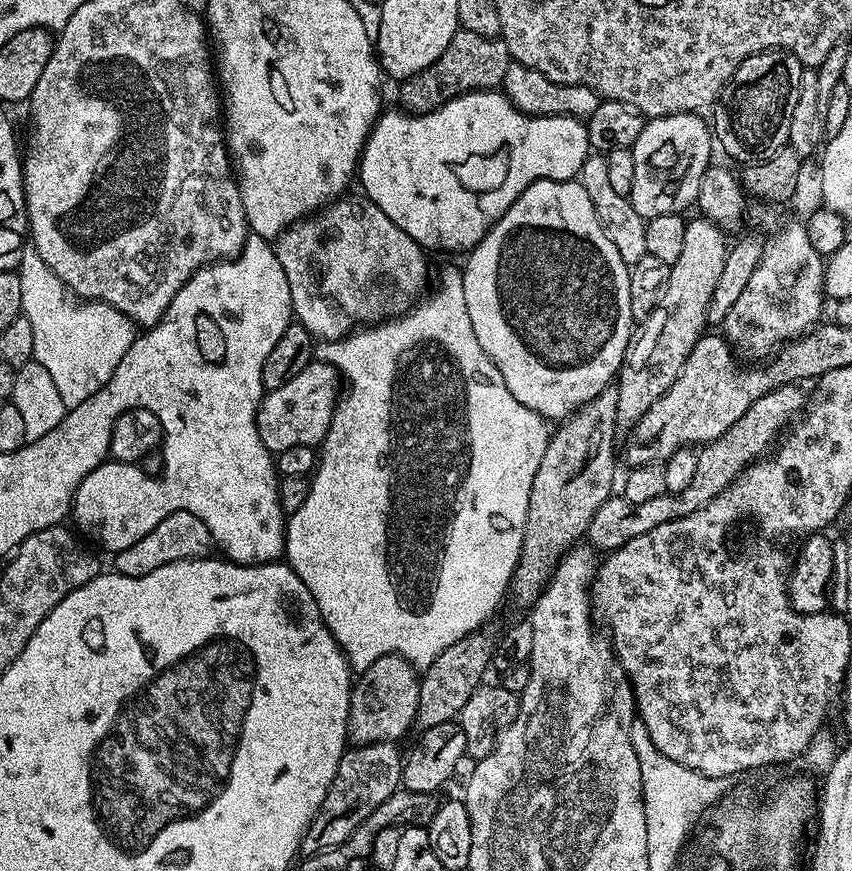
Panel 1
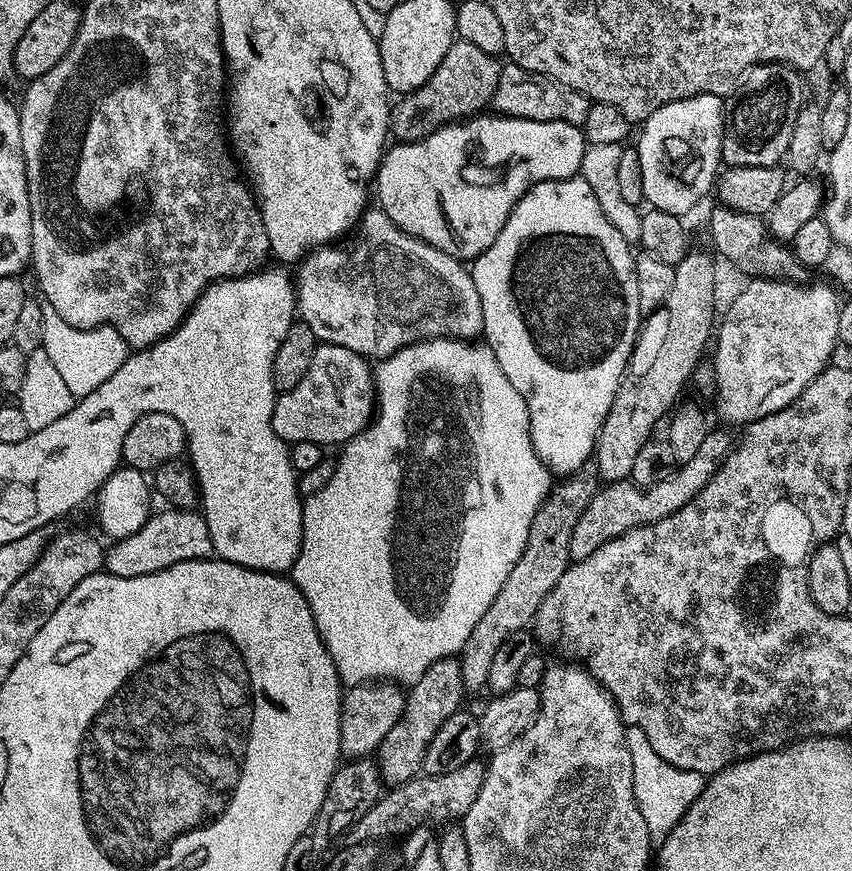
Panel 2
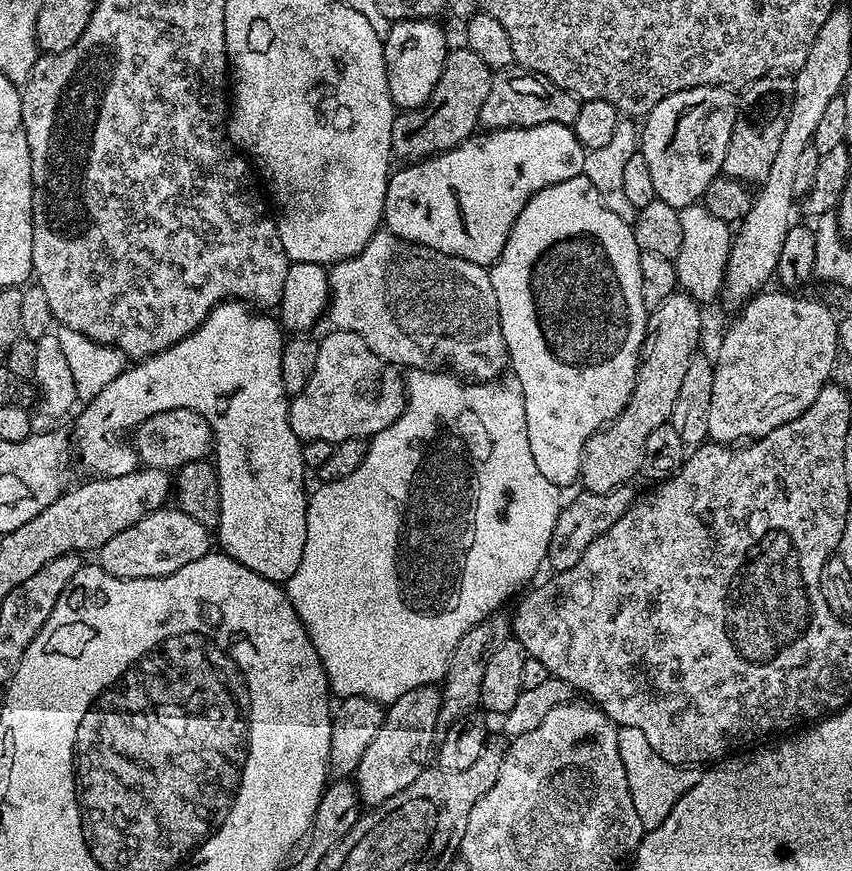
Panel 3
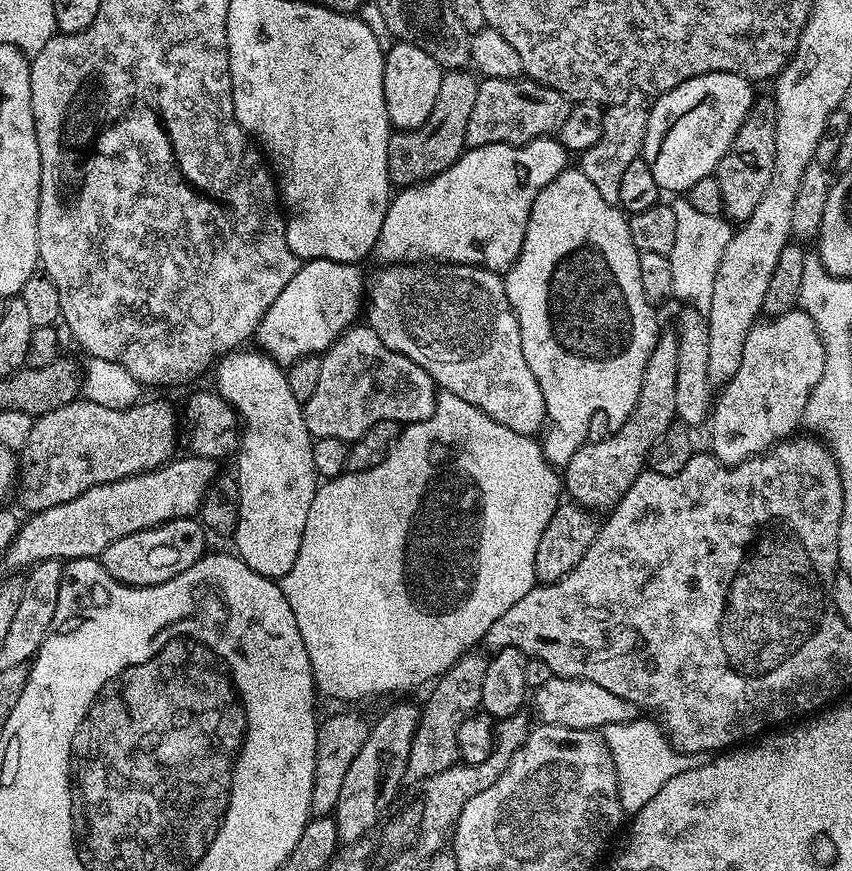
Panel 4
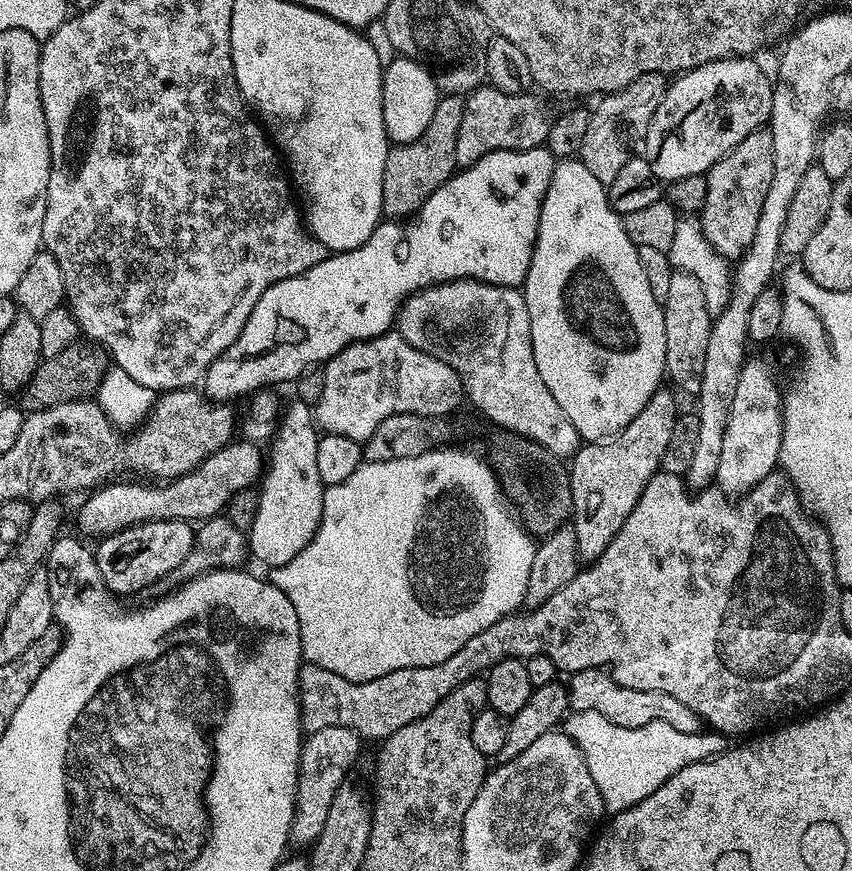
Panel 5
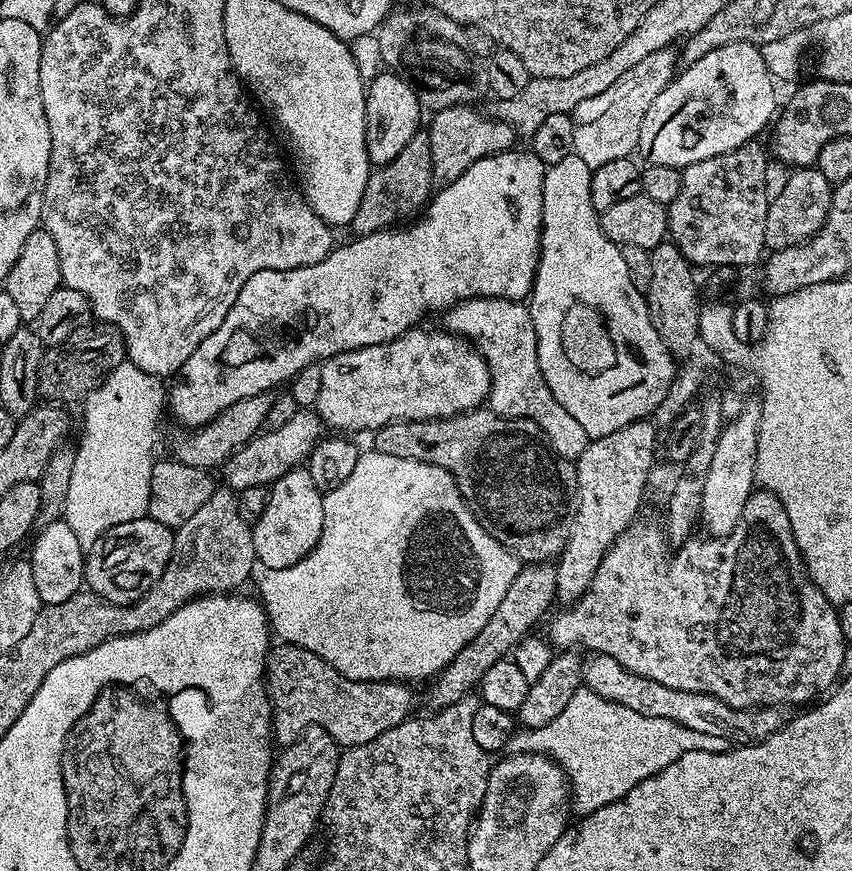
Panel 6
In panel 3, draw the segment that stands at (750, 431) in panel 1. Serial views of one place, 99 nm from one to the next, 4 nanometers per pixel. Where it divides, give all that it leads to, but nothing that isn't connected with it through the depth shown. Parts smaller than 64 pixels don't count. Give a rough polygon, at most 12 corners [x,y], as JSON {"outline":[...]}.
{"outline":[[631,483],[561,507],[546,561],[570,570],[634,503]]}

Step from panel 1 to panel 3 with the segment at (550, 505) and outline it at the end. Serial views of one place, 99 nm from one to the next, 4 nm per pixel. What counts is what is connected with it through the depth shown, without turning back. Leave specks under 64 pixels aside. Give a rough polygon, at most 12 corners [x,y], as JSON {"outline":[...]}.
{"outline":[[491,612],[462,634],[442,681],[441,725],[479,705],[482,674],[512,635]]}

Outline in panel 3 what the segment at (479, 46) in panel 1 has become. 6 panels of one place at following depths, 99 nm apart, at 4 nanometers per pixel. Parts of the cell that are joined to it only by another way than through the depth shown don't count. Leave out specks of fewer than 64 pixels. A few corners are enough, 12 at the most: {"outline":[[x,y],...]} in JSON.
{"outline":[[466,46],[434,94],[390,130],[400,162],[429,160],[477,131],[493,69]]}

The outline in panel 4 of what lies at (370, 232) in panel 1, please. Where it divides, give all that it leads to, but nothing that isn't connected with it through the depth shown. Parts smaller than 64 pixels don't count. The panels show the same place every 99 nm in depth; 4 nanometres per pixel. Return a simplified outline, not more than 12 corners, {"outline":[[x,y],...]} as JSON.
{"outline":[[390,264],[367,327],[535,437],[546,402],[504,276]]}

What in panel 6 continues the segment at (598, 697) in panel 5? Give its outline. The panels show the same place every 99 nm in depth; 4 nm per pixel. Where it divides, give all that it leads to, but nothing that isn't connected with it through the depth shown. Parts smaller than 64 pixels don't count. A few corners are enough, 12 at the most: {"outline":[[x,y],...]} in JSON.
{"outline":[[595,655],[584,684],[688,731],[756,743],[784,728],[775,705],[729,710]]}

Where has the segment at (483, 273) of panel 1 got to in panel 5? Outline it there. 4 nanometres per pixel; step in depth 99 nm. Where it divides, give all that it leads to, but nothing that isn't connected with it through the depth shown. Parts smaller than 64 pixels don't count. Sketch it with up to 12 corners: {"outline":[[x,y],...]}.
{"outline":[[557,163],[522,285],[581,441],[665,383],[664,309],[608,189]]}

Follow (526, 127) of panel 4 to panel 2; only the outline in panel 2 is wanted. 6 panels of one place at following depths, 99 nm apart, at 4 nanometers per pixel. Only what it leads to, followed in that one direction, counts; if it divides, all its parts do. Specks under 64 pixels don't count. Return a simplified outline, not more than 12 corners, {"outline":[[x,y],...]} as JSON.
{"outline":[[501,67],[493,113],[583,126],[589,99],[537,72]]}

